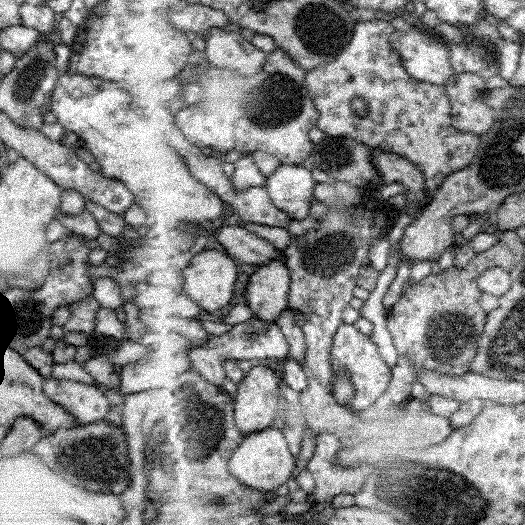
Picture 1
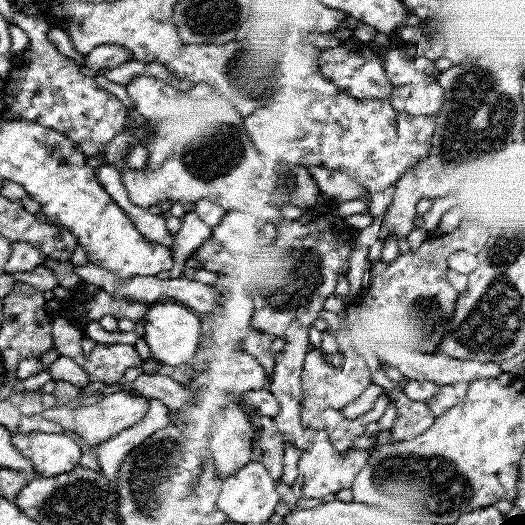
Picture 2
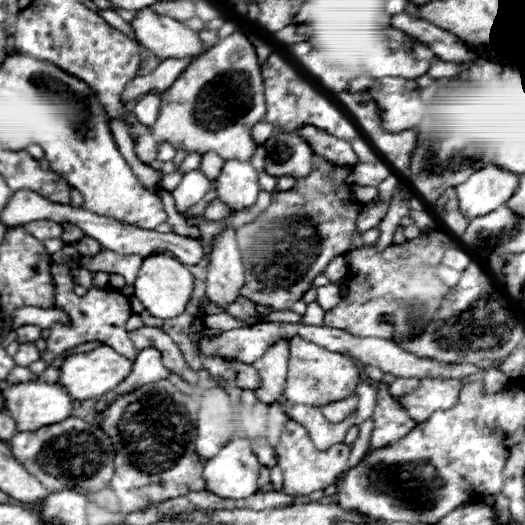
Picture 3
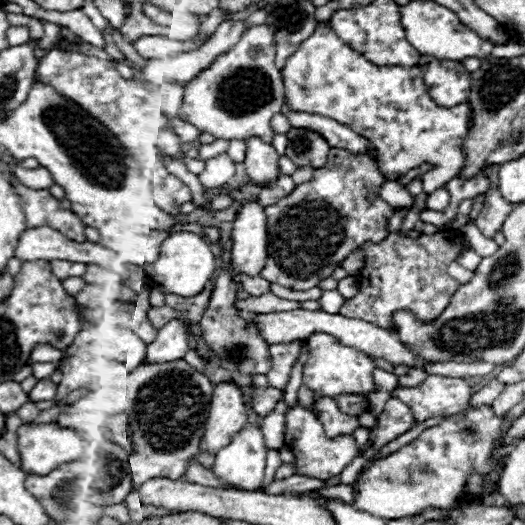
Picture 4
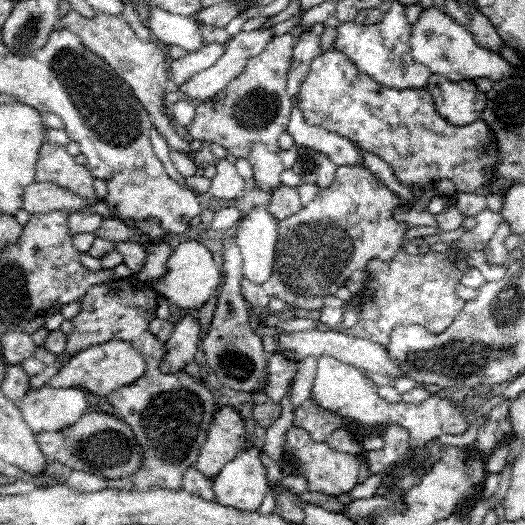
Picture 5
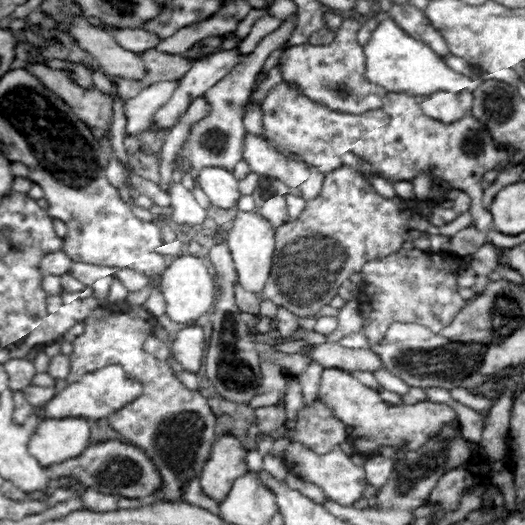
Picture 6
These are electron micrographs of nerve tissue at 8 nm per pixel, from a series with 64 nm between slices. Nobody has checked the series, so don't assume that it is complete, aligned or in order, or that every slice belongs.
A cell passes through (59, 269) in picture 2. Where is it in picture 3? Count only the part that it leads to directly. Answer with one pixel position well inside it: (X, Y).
(72, 234)

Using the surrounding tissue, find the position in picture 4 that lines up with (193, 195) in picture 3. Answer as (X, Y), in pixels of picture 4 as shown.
(219, 178)

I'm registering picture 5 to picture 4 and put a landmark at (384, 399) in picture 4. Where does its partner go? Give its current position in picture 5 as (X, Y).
(388, 419)

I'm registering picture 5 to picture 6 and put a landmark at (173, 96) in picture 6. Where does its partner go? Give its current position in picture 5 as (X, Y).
(218, 63)

